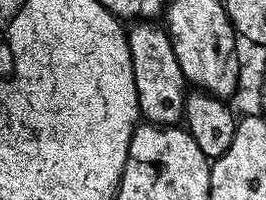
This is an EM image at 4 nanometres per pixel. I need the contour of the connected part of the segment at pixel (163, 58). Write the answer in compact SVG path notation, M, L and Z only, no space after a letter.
M138 19L129 26L126 38L132 55L132 75L136 79L136 99L139 114L151 125L174 127L182 121L186 106L187 79L176 63L176 51L172 51L170 34L161 24L150 19Z

